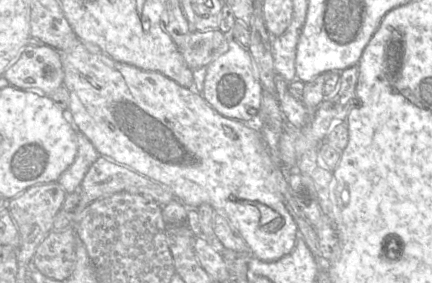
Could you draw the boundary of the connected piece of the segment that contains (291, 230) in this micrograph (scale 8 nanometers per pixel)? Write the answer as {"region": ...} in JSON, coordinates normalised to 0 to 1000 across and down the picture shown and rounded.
{"region":[[[192,148],[137,184],[141,187],[150,261],[148,304],[157,314],[162,332],[160,389],[169,406],[183,463],[211,498],[234,551],[287,583],[387,661],[405,700],[438,739],[451,739],[470,717],[488,724],[502,753],[521,763],[535,795],[553,816],[576,869],[583,905],[613,926],[634,926],[676,890],[690,837],[690,802],[646,696],[641,650],[625,611],[625,562],[618,544],[618,519],[604,488],[602,459],[576,452],[558,431],[516,413],[449,314],[428,311],[368,254],[338,251],[289,223],[271,219],[227,173],[206,166]]]}

